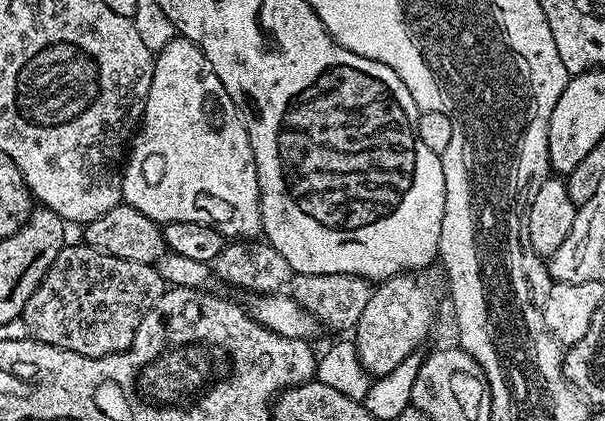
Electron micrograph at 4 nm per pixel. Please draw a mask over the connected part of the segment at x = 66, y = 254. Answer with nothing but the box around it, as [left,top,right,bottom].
[23,243,166,357]

